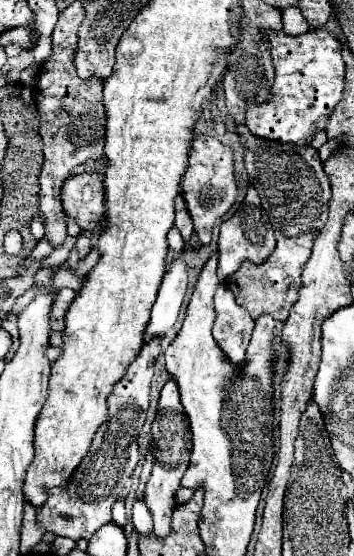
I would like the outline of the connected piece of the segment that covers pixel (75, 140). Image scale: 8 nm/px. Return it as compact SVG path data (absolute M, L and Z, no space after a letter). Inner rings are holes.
M75 43L53 47L53 55L39 67L35 83L35 105L41 119L41 137L45 143L45 163L39 175L41 183L41 215L45 217L45 235L55 245L67 237L65 213L61 205L61 187L79 163L89 159L105 159L105 107L101 103L103 83L99 79L79 79L73 67Z

